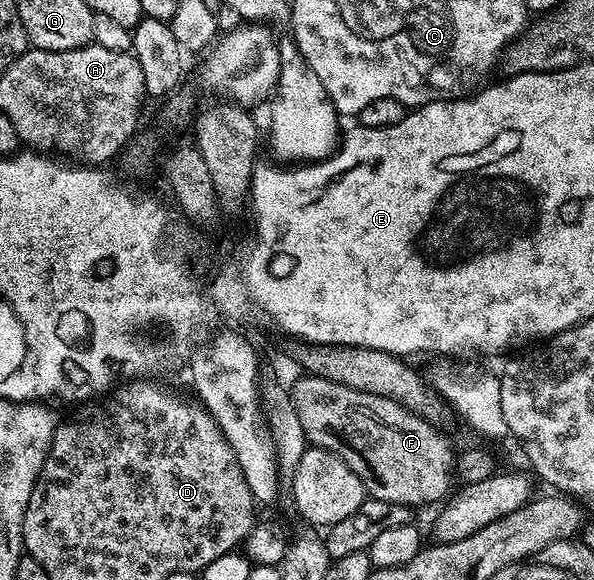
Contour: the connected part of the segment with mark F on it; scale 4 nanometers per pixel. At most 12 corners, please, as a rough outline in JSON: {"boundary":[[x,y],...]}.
{"boundary":[[310,374],[289,391],[308,445],[370,499],[448,495],[456,453],[432,421]]}

